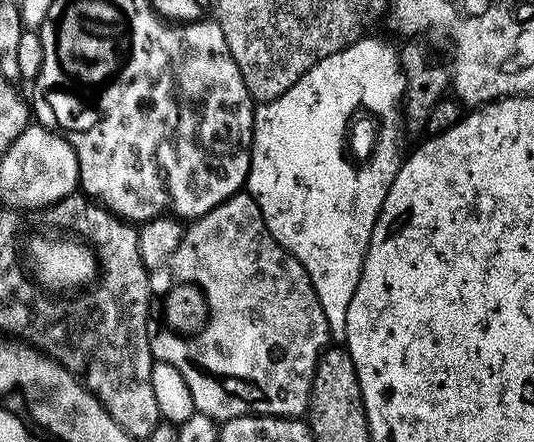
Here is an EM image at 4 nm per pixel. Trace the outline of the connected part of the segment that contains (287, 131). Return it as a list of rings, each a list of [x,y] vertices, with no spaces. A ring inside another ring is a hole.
[[[363,35],[344,50],[316,62],[316,66],[303,74],[296,86],[288,86],[280,98],[255,107],[254,141],[250,147],[250,173],[246,179],[246,188],[260,206],[260,214],[272,238],[276,238],[278,245],[304,266],[316,290],[316,298],[320,298],[324,318],[328,318],[331,337],[338,342],[346,338],[348,302],[352,302],[356,282],[360,282],[362,263],[378,211],[384,206],[384,198],[404,159],[400,101],[406,91],[406,82],[402,79],[400,52],[388,41],[370,35]],[[363,103],[386,116],[386,136],[382,136],[378,156],[372,156],[364,165],[352,166],[345,163],[347,153],[343,152],[341,130],[348,110]]]

